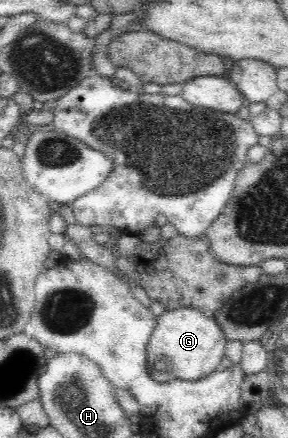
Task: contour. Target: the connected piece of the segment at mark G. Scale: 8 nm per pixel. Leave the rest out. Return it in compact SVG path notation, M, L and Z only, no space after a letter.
M197 308L167 310L157 317L155 329L146 347L146 365L155 382L201 380L216 370L225 353L226 339L213 317L204 316Z

